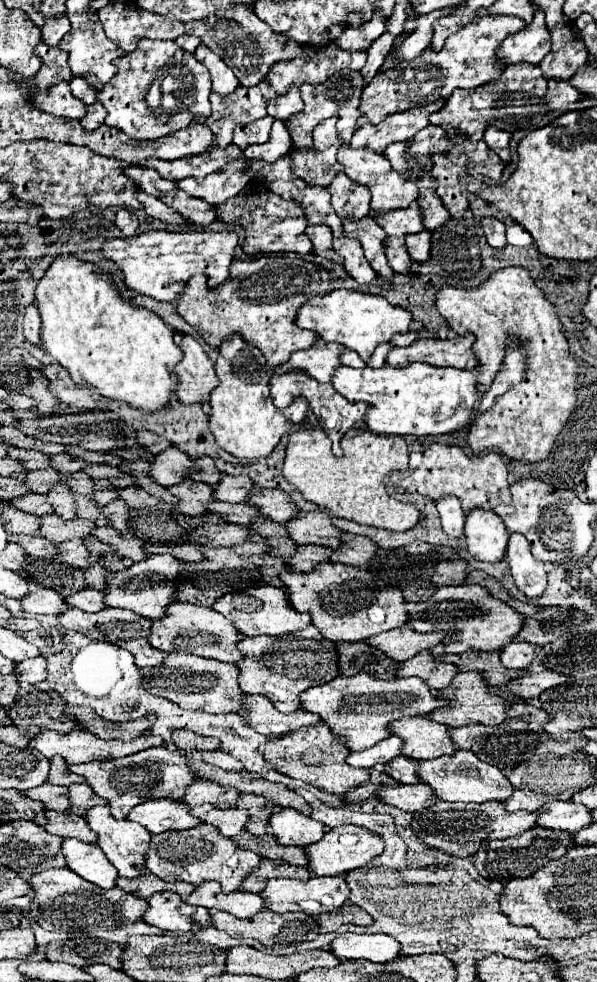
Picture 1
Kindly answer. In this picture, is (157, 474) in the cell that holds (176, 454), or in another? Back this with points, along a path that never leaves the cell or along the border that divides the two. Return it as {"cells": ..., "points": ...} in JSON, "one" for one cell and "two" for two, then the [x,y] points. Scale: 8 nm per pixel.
{"cells":"one","points":[[167,464]]}

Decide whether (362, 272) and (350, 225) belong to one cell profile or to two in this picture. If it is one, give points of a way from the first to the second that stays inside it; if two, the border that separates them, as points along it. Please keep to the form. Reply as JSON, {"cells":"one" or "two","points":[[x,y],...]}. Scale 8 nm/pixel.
{"cells":"two","points":[[344,233],[347,233],[350,237],[357,238],[363,247],[365,258],[367,258],[373,270],[375,270],[376,275]]}

